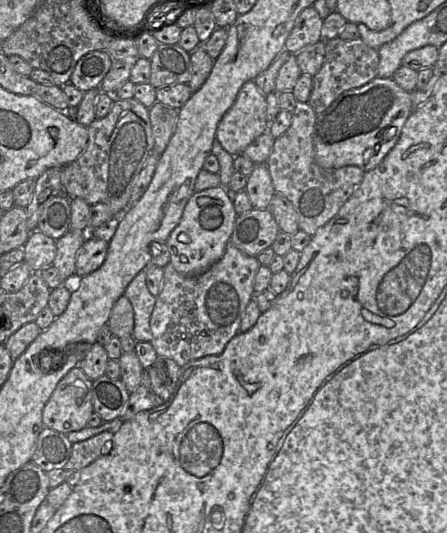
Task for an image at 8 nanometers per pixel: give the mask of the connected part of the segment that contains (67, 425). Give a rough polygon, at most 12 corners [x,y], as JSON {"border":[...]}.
{"border":[[75,367],[43,409],[44,427],[88,427],[92,381]]}

